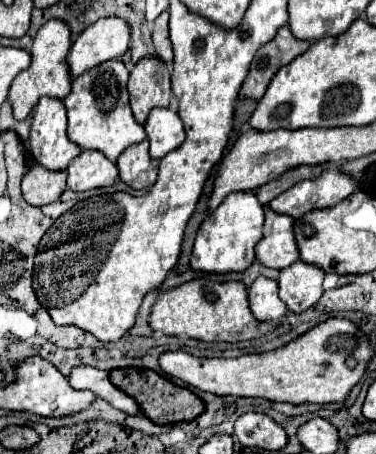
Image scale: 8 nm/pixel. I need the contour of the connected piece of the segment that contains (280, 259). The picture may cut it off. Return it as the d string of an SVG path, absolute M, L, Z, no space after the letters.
M265 207L265 235L257 243L257 261L271 269L285 269L299 259L299 247L293 235L293 219L273 215Z

